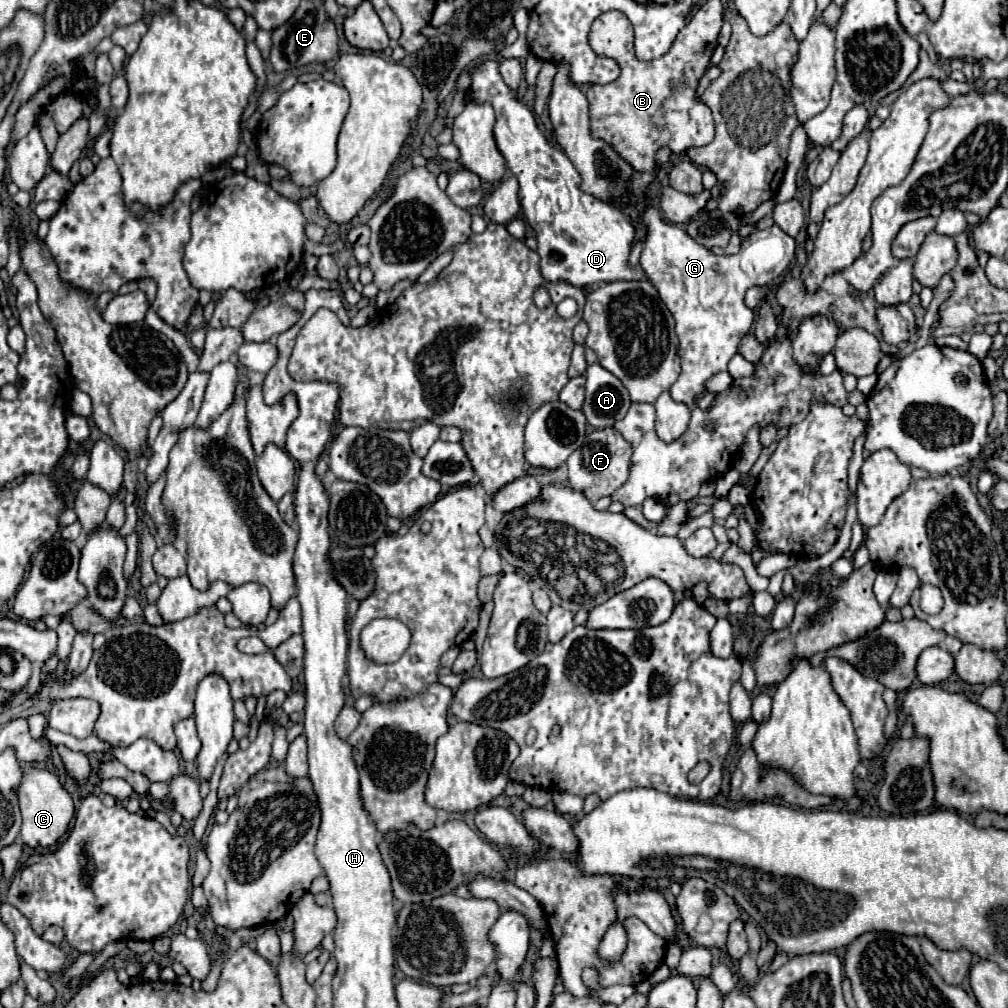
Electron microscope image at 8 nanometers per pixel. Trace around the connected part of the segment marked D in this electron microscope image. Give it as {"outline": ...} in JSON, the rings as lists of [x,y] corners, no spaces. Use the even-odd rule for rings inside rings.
{"outline":[[[488,60],[476,68],[468,96],[476,102],[488,102],[496,110],[496,144],[506,158],[508,170],[520,182],[520,204],[528,224],[536,232],[542,278],[548,282],[570,282],[576,288],[644,278],[644,270],[630,264],[630,250],[636,236],[630,218],[622,210],[580,190],[578,170],[560,148],[548,144],[536,126],[534,114],[504,84],[498,62]]]}

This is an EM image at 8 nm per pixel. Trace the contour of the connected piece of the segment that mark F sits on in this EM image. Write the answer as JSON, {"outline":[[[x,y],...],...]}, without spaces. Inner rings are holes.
{"outline":[[[614,428],[594,430],[586,436],[584,446],[576,448],[568,458],[568,480],[576,490],[584,490],[584,496],[590,502],[600,500],[602,496],[612,496],[626,480],[628,480],[628,462],[630,462],[632,446],[624,440],[624,436]]]}

